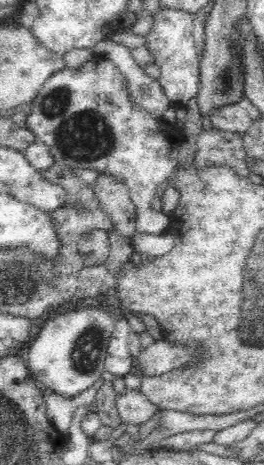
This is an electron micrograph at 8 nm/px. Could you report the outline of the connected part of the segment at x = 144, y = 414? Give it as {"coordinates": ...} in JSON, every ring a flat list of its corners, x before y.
{"coordinates":[[127,388,125,392,116,394,115,400,121,422,126,422,131,429,136,424,148,422,160,409,144,393]]}

